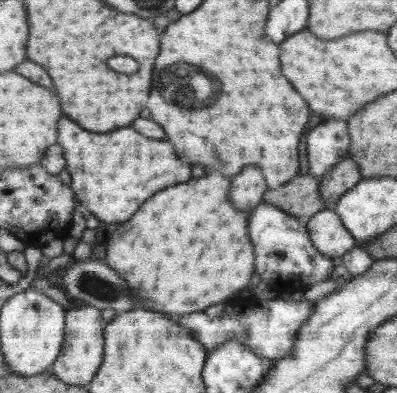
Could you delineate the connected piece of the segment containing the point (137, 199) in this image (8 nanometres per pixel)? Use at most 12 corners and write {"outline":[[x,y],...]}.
{"outline":[[58,120],[77,202],[126,222],[152,194],[188,182],[166,140]]}

